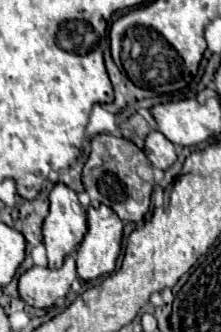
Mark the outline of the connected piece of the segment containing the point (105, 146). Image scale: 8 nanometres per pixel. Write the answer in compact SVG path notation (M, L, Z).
M98 134L92 138L92 152L82 172L84 190L90 196L90 204L98 208L106 204L124 222L140 222L150 210L150 194L154 188L154 172L146 154L130 140L116 138L112 134Z

